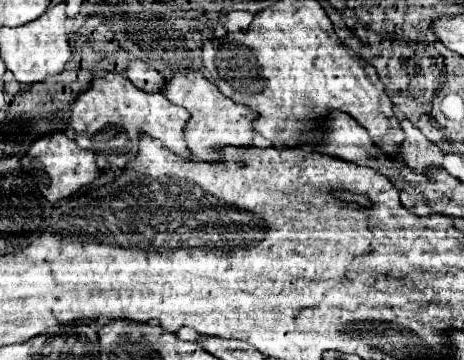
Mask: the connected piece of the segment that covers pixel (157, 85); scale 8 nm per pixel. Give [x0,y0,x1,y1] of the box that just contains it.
[123,61,163,93]

